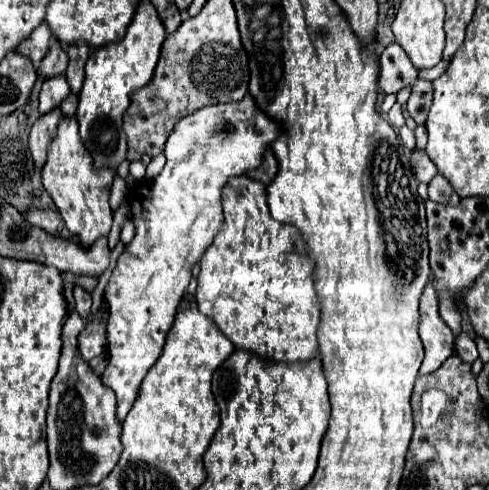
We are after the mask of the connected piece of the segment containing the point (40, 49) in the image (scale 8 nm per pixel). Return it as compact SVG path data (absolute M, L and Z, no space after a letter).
M40 23L32 33L30 37L26 37L20 45L18 45L18 53L30 57L34 63L40 63L48 51L48 43L50 43L50 37L52 37L52 31L50 27L44 23Z

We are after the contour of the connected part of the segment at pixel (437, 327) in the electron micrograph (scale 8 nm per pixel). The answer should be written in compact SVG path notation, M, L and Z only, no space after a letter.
M428 281L420 297L420 313L420 337L426 351L420 375L428 375L454 353L454 335L438 313L438 297L432 281Z

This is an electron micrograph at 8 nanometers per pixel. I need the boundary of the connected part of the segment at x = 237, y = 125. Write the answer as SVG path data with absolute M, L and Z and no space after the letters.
M250 95L240 103L202 107L174 125L164 147L166 165L162 173L150 183L148 195L130 201L136 235L118 257L118 265L104 289L108 303L108 365L102 383L116 393L120 423L138 397L142 377L162 353L166 333L190 283L192 267L202 259L222 227L222 187L230 177L258 167L264 149L278 133L278 121L266 117Z

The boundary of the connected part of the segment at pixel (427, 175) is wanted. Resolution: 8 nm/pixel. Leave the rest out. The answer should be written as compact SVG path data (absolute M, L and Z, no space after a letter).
M412 151L412 167L414 167L414 173L416 173L416 179L422 181L422 183L428 183L436 173L436 165L426 157L426 153L422 151Z

